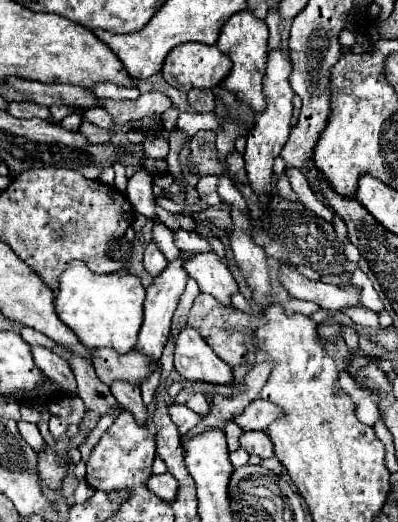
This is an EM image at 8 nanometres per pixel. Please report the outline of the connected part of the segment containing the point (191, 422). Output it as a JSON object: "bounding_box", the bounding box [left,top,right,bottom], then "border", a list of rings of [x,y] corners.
{"bounding_box":[170,407,204,433],"border":[[[174,407],[174,409],[180,409],[180,411],[170,411],[170,417],[172,421],[178,425],[178,431],[184,433],[184,431],[190,431],[192,427],[196,427],[204,417],[190,411],[188,407]]]}

